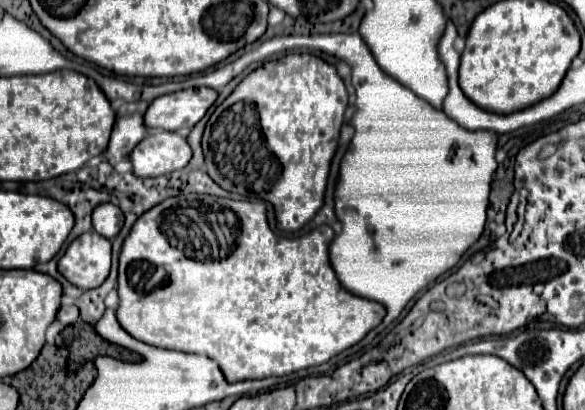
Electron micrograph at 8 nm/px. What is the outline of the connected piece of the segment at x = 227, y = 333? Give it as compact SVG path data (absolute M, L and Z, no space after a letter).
M167 198L133 224L121 248L117 276L117 320L131 336L151 346L213 358L229 382L239 382L245 378L283 376L301 368L325 364L329 358L363 340L365 334L383 320L385 308L379 302L353 296L341 288L327 258L329 242L335 236L331 226L325 224L303 236L282 238L273 234L267 224L265 202L223 200L223 206L237 214L241 232L237 236L237 246L221 248L219 252L207 248L185 254L185 248L171 244L165 228L173 226L169 214L179 208L179 198Z

